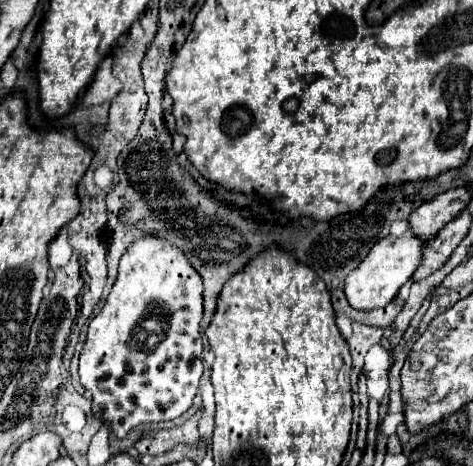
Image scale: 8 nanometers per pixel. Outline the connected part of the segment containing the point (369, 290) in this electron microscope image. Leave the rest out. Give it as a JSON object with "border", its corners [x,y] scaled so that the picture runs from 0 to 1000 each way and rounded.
{"border":[[[865,494],[848,506],[822,502],[818,511],[797,519],[776,545],[776,554],[759,567],[759,575],[746,579],[729,601],[729,635],[738,652],[759,665],[789,665],[822,652],[839,635],[848,614],[873,597],[877,575],[886,575],[886,562],[894,562],[899,524],[903,519],[894,519],[894,511],[869,502]]]}

